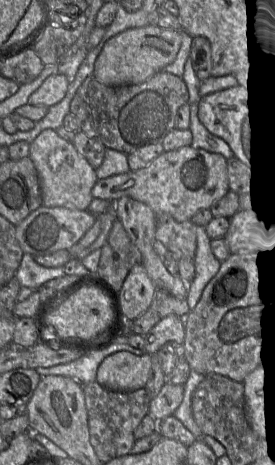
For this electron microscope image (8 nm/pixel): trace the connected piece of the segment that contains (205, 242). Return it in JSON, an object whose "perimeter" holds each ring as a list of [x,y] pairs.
{"perimeter":[[[196,225],[195,234],[197,247],[192,260],[195,266],[195,275],[188,284],[188,293],[185,298],[190,311],[195,308],[203,289],[210,279],[216,275],[222,263],[212,252],[211,239],[207,235],[206,228]]]}

